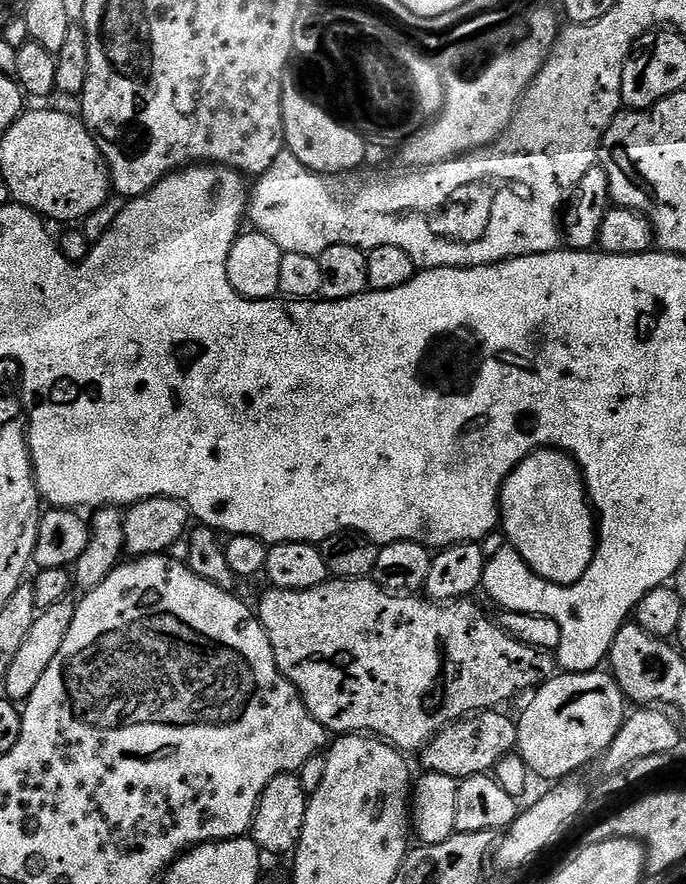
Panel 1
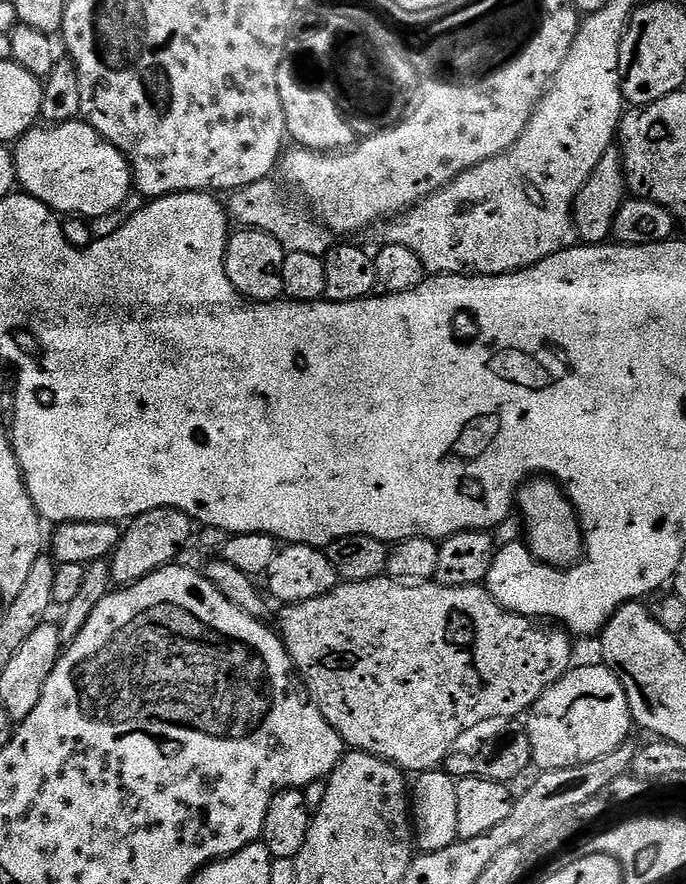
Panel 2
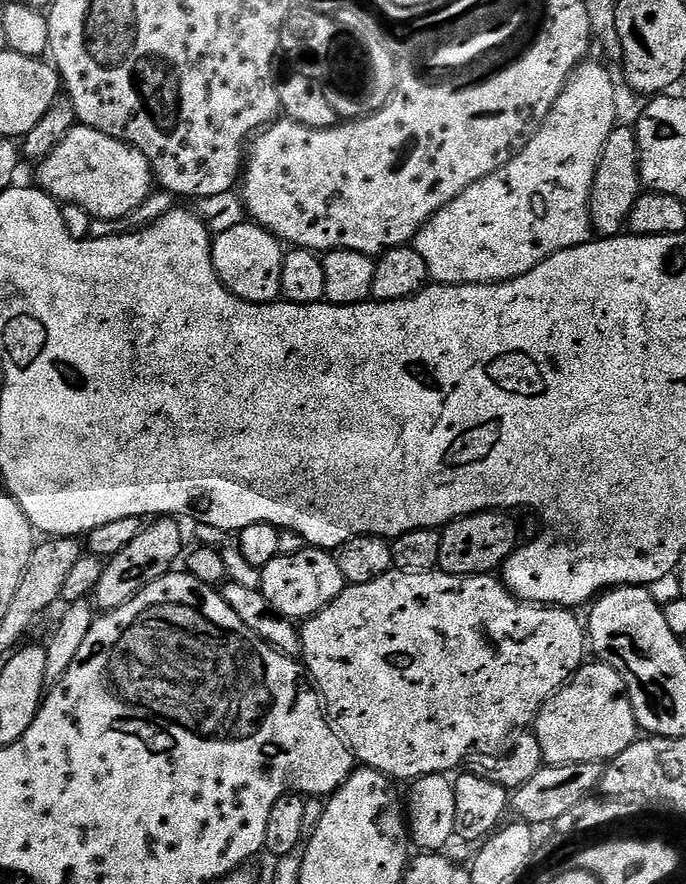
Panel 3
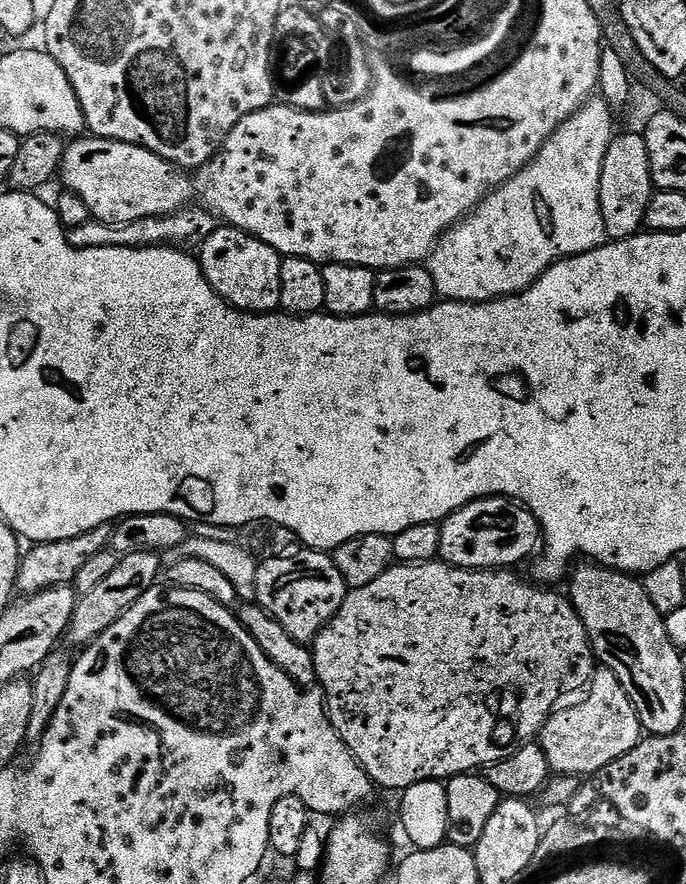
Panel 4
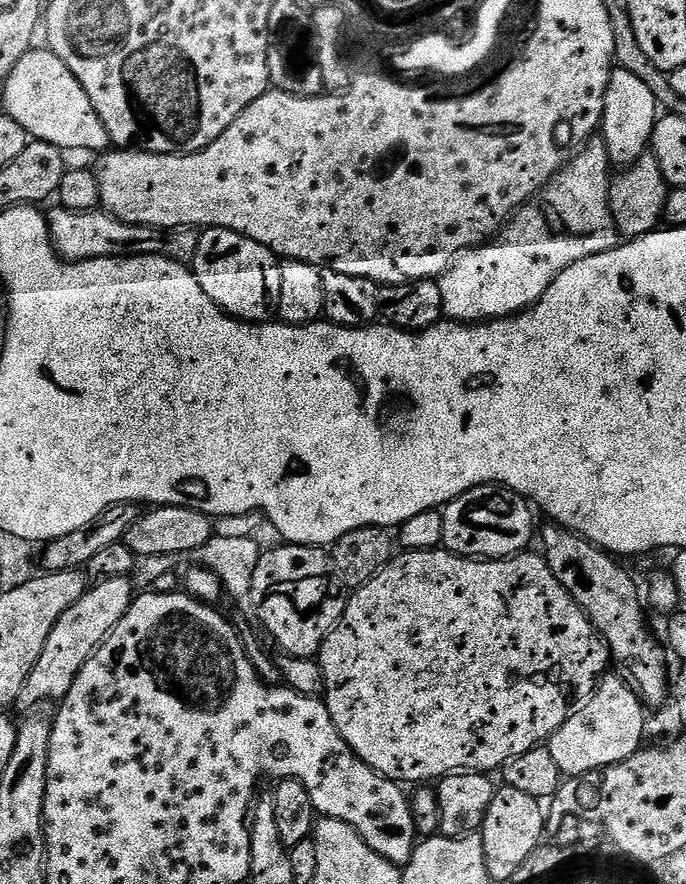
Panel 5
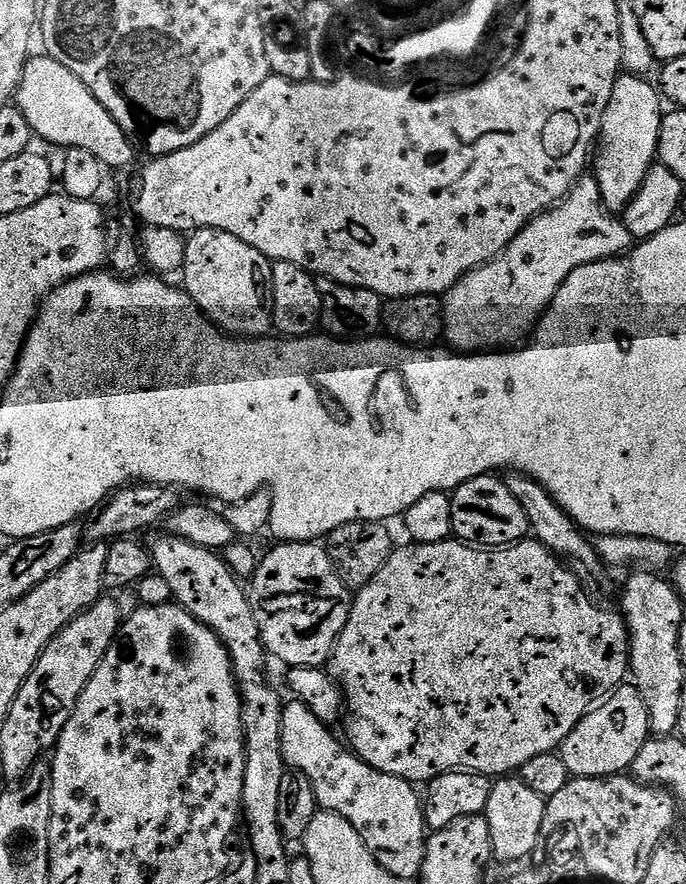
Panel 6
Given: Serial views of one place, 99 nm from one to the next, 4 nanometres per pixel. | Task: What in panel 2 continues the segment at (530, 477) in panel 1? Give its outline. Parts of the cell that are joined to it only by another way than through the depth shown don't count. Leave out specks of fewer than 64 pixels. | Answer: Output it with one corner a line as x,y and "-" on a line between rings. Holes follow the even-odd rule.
533,477
517,492
517,507
523,519
524,540
532,556
544,564
572,567
583,555
583,532
576,511
555,480

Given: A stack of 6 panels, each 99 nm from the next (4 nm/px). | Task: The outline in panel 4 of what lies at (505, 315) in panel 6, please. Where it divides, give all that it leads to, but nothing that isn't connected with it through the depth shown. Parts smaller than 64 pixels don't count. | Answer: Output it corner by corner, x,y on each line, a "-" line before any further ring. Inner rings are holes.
603,98
587,100
583,108
575,112
565,124
561,124
559,130
544,143
538,155
518,175
506,181
501,188
496,188
474,211
468,213
464,219
456,223
453,228
449,228
440,237
440,240
436,243
436,247
432,249
431,256
426,261
426,267
428,273
434,278
434,286
437,293
444,300
461,300
462,302
484,304
487,300
499,300
501,296
516,296
519,292
524,292
528,289
557,260
566,260
569,256
581,256
605,244
608,240
608,235
606,234
606,222
602,222
600,183
602,182
602,162
606,158
606,150
610,146
614,135
614,129
612,129
612,112
614,112
613,105
609,104

